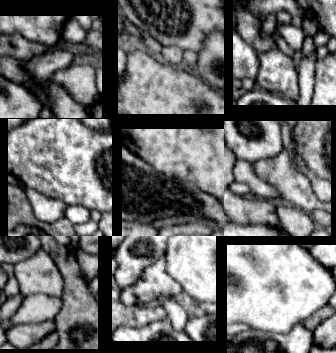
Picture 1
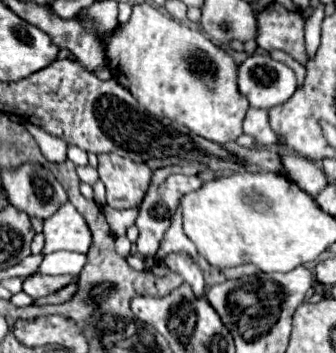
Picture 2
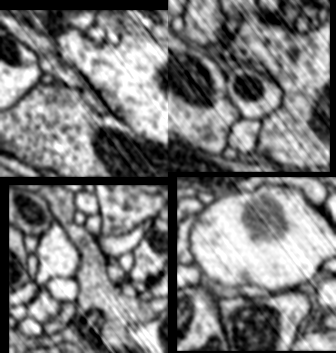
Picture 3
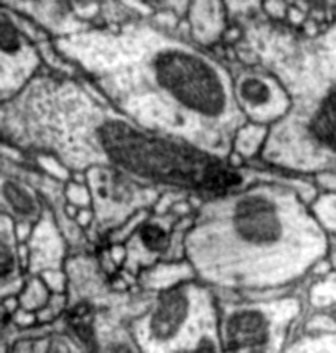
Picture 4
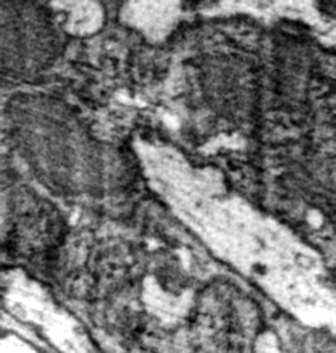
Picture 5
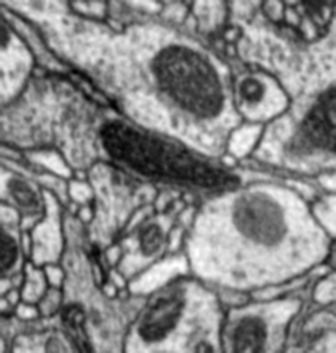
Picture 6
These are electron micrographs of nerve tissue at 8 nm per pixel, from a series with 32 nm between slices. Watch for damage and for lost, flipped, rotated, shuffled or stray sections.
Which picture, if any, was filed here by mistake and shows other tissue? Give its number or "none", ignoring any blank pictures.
5

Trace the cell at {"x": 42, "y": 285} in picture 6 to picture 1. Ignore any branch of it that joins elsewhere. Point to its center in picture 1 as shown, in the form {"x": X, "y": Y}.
{"x": 23, "y": 337}

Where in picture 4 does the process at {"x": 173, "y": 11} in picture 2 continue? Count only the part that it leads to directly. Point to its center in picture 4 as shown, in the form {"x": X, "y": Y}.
{"x": 163, "y": 18}

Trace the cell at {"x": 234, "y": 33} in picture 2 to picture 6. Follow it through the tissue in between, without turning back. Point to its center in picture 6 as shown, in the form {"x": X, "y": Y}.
{"x": 209, "y": 6}

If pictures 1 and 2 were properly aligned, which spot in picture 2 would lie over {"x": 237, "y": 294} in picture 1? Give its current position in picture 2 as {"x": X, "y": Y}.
{"x": 239, "y": 234}

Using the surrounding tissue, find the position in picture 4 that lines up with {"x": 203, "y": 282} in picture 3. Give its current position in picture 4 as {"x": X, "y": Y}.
{"x": 195, "y": 284}

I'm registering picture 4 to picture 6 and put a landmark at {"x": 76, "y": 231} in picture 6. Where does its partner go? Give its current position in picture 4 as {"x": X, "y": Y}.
{"x": 74, "y": 234}

